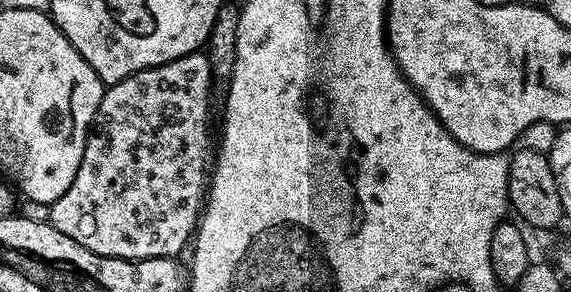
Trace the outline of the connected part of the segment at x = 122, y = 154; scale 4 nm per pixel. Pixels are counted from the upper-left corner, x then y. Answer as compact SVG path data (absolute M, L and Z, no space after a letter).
M204 52L188 53L174 61L168 61L162 65L156 65L143 71L135 71L127 79L115 82L106 88L101 96L101 102L97 108L97 114L93 116L91 132L85 139L85 150L81 156L79 169L75 171L67 191L55 199L55 203L48 206L47 220L54 225L59 232L75 239L87 251L95 251L100 257L118 257L124 261L146 261L147 259L159 259L160 257L176 258L190 244L195 230L199 224L199 218L203 212L203 206L207 200L207 174L211 169L211 149L209 153L209 96L213 93L215 78L211 71L211 63Z

